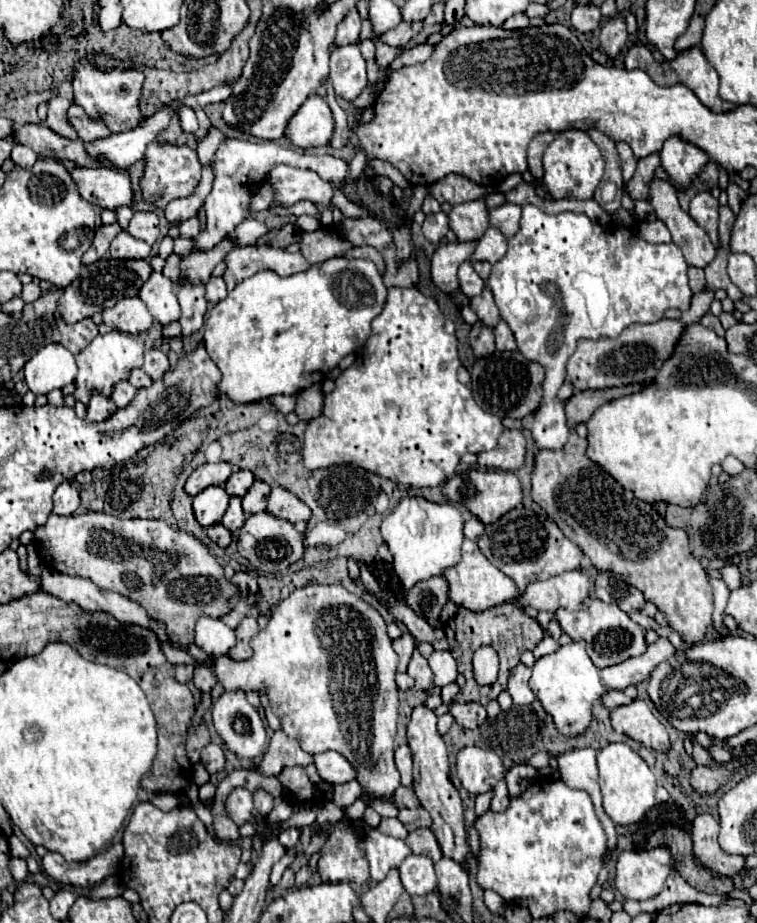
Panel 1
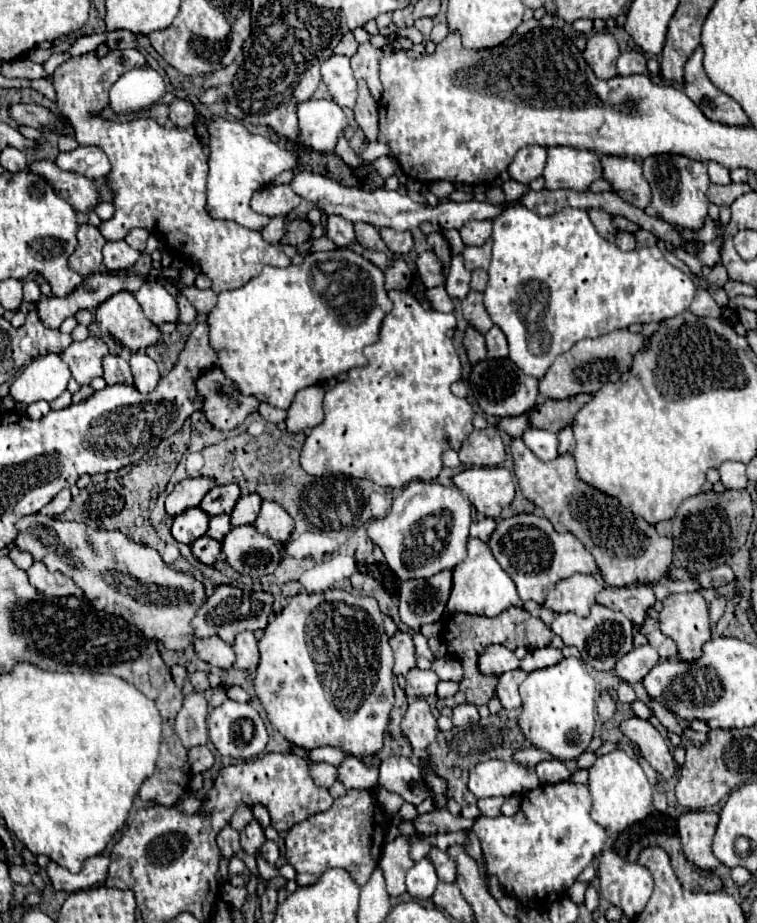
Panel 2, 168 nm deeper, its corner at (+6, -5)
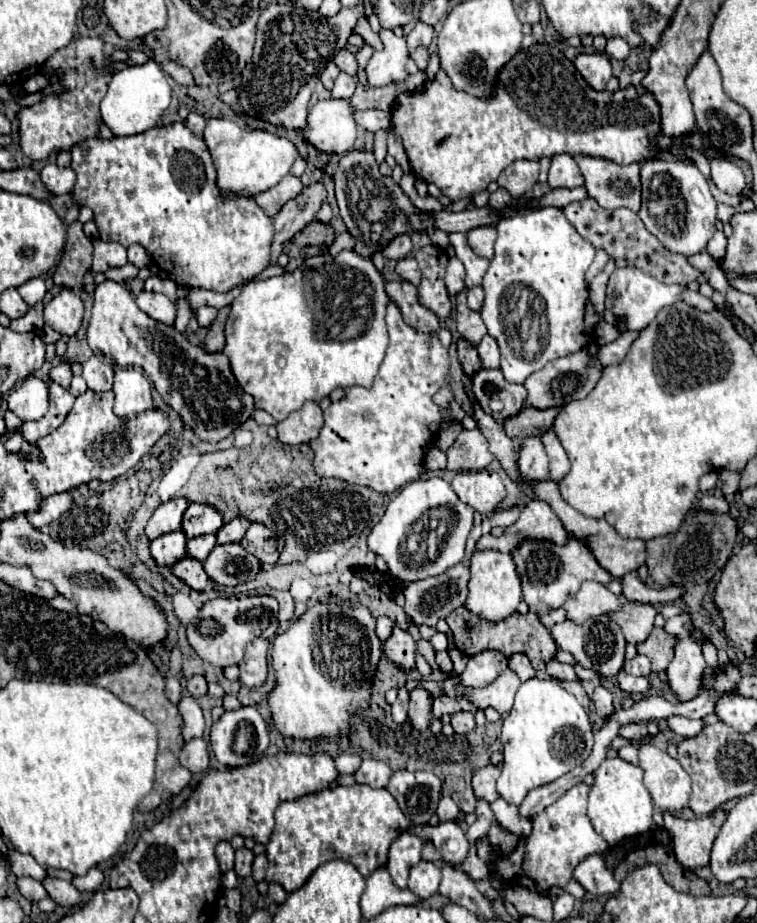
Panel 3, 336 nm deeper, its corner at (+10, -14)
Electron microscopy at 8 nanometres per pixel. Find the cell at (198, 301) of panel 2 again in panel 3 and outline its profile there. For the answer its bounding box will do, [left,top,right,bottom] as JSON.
[196,307,218,329]

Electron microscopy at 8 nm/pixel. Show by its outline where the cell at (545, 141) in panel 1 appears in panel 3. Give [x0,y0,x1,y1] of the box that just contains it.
[496,159,538,199]

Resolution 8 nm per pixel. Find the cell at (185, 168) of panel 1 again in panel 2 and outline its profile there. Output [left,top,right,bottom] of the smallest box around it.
[52,49,292,294]

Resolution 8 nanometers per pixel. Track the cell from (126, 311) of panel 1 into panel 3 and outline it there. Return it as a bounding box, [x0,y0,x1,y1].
[88,279,254,443]

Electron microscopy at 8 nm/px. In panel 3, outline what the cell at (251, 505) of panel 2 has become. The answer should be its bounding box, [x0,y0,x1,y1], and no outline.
[216,519,250,545]

